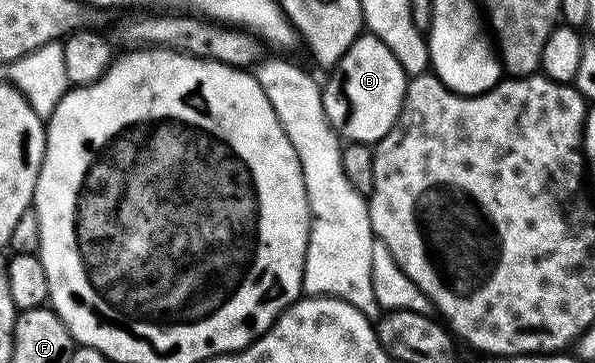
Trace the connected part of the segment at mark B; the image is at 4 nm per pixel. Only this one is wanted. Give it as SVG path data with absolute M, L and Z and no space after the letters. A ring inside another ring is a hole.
M362 33L328 75L321 96L323 113L327 113L331 129L342 140L376 145L395 125L405 100L407 76L403 65L395 61L395 53L391 53L379 37Z

